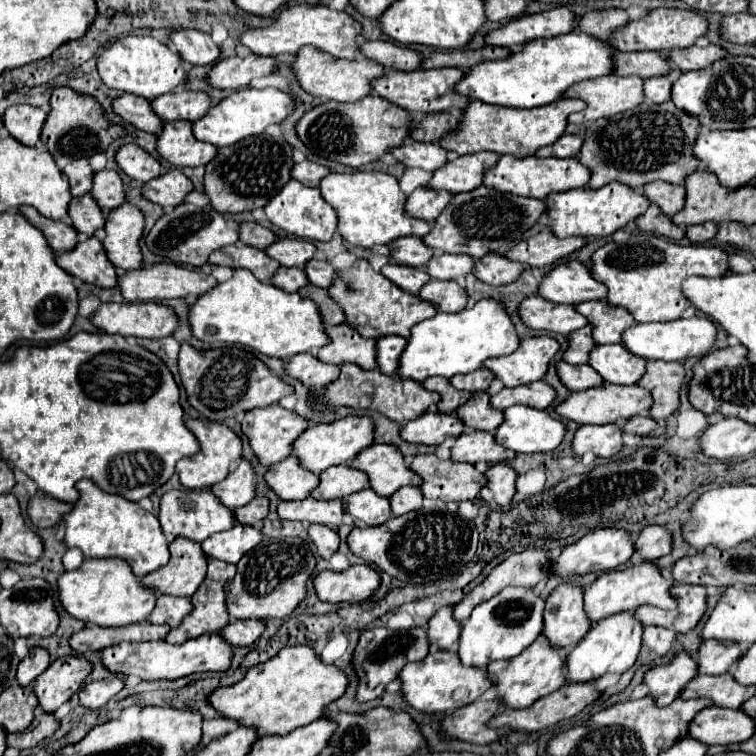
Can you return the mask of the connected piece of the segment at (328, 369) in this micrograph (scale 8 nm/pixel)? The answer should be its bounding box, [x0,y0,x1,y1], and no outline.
[285,353,339,389]

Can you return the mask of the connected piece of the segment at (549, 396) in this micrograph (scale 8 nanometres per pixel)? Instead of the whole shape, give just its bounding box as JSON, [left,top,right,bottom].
[491,381,555,411]

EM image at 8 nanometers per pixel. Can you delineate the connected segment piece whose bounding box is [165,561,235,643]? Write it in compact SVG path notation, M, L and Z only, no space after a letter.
M209 561L205 581L199 585L199 589L191 597L191 603L193 603L191 613L179 623L179 627L175 627L167 633L167 637L165 637L167 643L185 643L187 639L195 639L195 637L205 635L205 633L219 633L229 623L229 615L227 615L227 609L225 609L225 589L223 589L223 585L229 581L231 575L235 575L235 565L227 565L223 561Z

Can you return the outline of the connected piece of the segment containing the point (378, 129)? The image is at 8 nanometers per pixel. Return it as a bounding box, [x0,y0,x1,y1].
[295,95,411,169]

